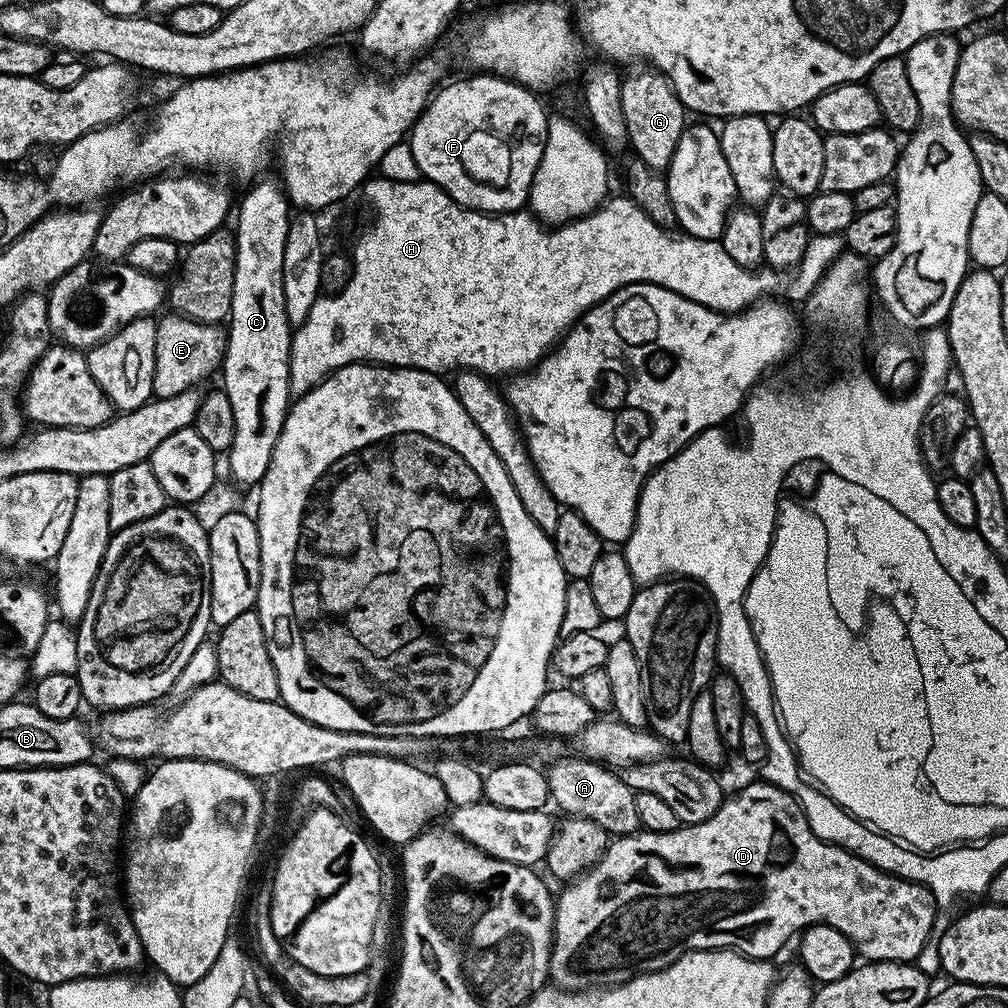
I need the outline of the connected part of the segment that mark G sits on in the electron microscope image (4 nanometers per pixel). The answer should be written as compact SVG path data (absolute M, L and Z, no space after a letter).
M640 66L632 71L636 70L629 76L625 75L620 86L628 144L636 151L633 152L635 159L646 162L646 166L651 168L666 170L674 158L674 150L678 150L678 142L686 127L686 109L667 76L651 66Z

